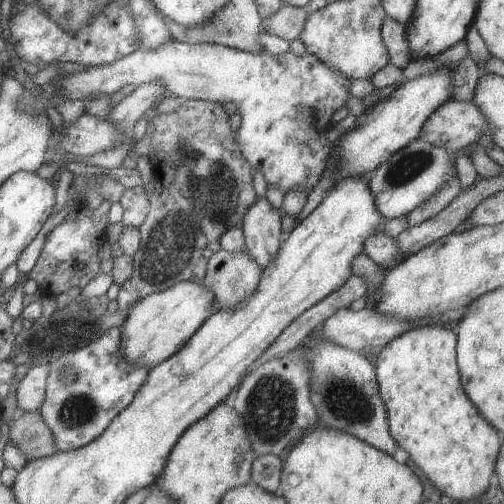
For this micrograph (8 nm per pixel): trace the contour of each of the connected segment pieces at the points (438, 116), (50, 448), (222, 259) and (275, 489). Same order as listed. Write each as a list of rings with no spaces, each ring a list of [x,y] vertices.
[[[449,98],[435,107],[421,125],[418,137],[434,147],[444,148],[456,154],[472,142],[479,134],[490,134],[484,116],[472,101],[454,101]]]
[[[39,409],[26,413],[18,413],[15,416],[15,420],[9,427],[8,443],[17,446],[17,448],[26,455],[27,461],[48,457],[57,451],[50,428],[47,428],[47,425],[43,422]]]
[[[219,249],[206,260],[206,273],[201,284],[214,294],[214,300],[219,310],[230,309],[255,290],[261,271],[256,260],[246,250],[227,252]]]
[[[274,454],[257,455],[252,462],[250,480],[264,491],[282,496],[280,491],[281,461]]]

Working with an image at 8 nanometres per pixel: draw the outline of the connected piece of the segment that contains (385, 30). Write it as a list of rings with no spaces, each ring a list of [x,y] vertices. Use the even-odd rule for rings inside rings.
[[[384,16],[381,25],[381,36],[386,46],[390,63],[401,70],[412,60],[407,48],[404,26],[393,17]]]

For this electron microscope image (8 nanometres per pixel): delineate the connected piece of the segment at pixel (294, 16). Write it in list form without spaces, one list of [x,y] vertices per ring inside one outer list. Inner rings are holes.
[[[283,3],[273,15],[262,18],[261,28],[273,36],[292,41],[298,38],[307,14],[307,8]]]

